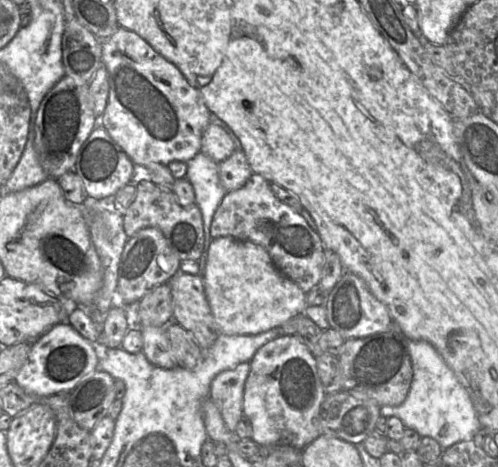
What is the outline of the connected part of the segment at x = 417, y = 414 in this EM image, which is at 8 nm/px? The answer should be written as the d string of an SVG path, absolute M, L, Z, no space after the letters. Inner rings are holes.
M407 340L407 344L413 367L409 393L398 406L381 406L381 416L399 418L406 428L415 430L421 437L436 440L442 450L472 438L481 429L481 424L467 391L454 372L430 343Z

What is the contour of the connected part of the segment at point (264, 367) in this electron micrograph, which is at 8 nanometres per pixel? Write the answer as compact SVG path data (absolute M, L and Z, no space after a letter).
M282 335L260 347L249 364L242 410L251 422L252 440L261 448L290 446L303 451L322 435L319 411L326 393L318 376L316 357L296 335Z

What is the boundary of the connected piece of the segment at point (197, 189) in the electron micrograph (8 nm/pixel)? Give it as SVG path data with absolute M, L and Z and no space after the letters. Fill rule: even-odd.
M202 152L187 162L186 179L193 186L195 203L202 214L204 249L192 268L188 268L188 264L179 264L179 273L201 275L211 240L210 226L213 215L227 191L220 182L219 163Z

